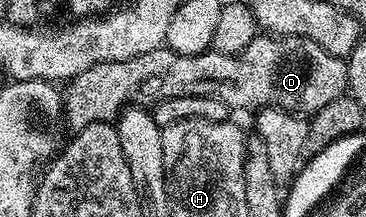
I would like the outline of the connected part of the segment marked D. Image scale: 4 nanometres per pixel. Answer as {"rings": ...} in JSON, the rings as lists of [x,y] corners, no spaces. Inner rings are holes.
{"rings":[[[257,35],[250,47],[240,53],[209,51],[182,55],[161,47],[146,51],[146,55],[134,55],[134,59],[98,63],[67,82],[62,96],[67,128],[69,125],[72,131],[79,131],[90,123],[115,122],[131,105],[154,107],[159,101],[179,97],[222,99],[232,111],[259,111],[271,107],[297,115],[311,115],[347,93],[345,58],[330,55],[326,47],[318,47],[318,43],[305,37]]]}

